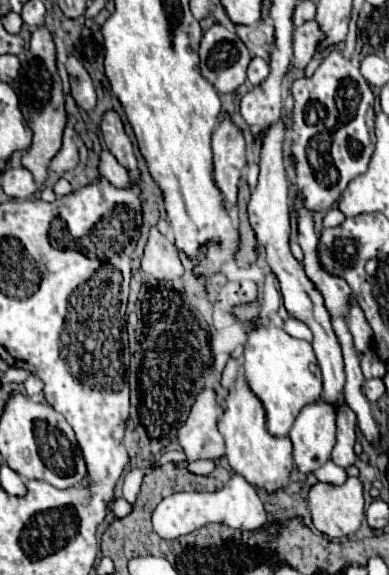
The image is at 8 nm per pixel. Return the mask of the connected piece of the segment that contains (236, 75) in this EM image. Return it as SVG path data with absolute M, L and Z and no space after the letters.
M215 22L205 32L199 54L203 76L219 92L235 92L247 80L251 56L233 28Z

